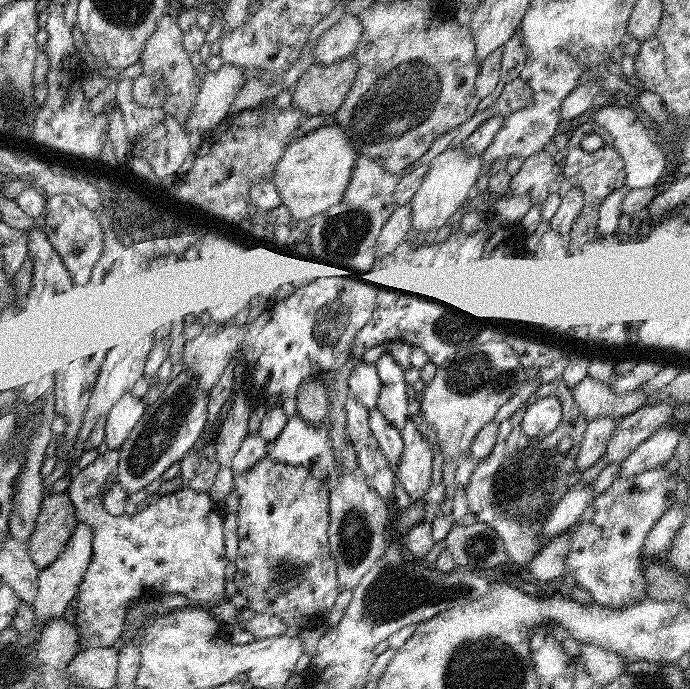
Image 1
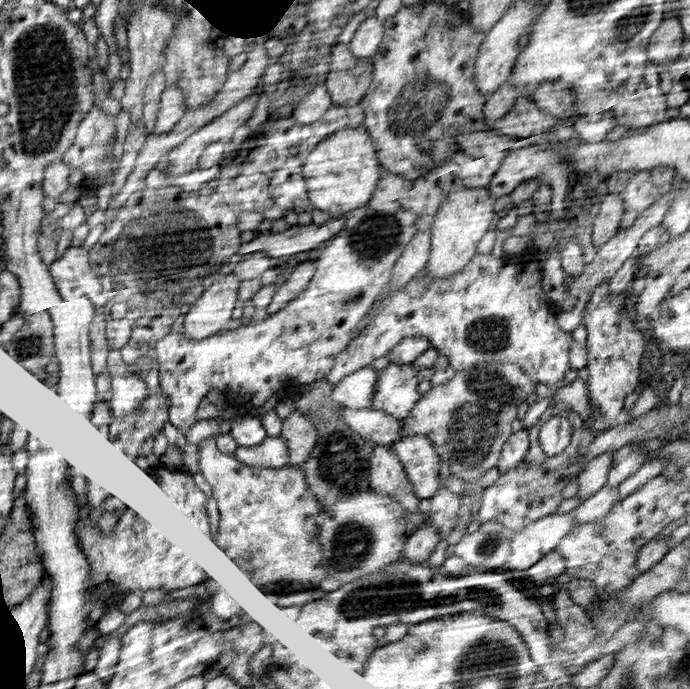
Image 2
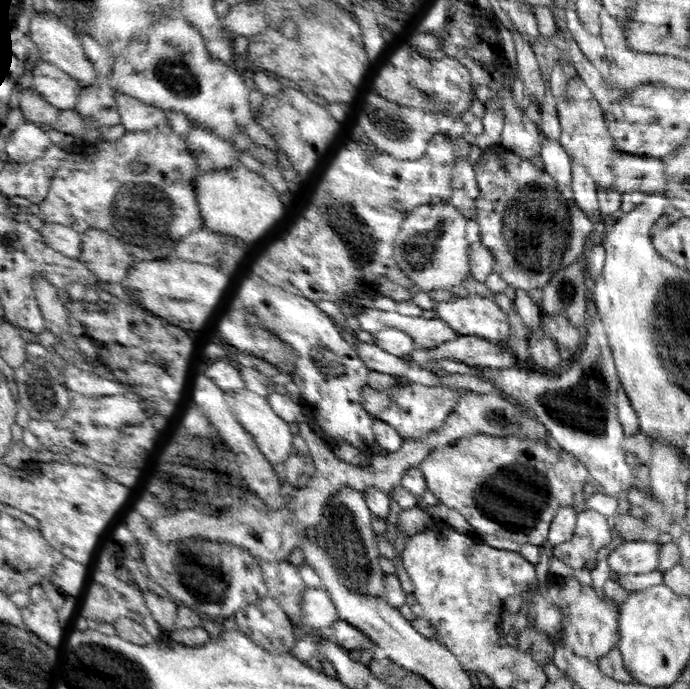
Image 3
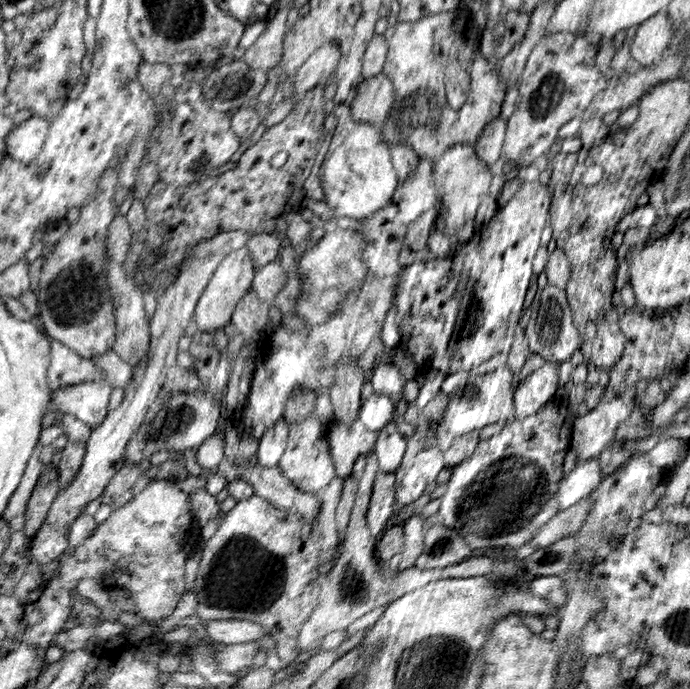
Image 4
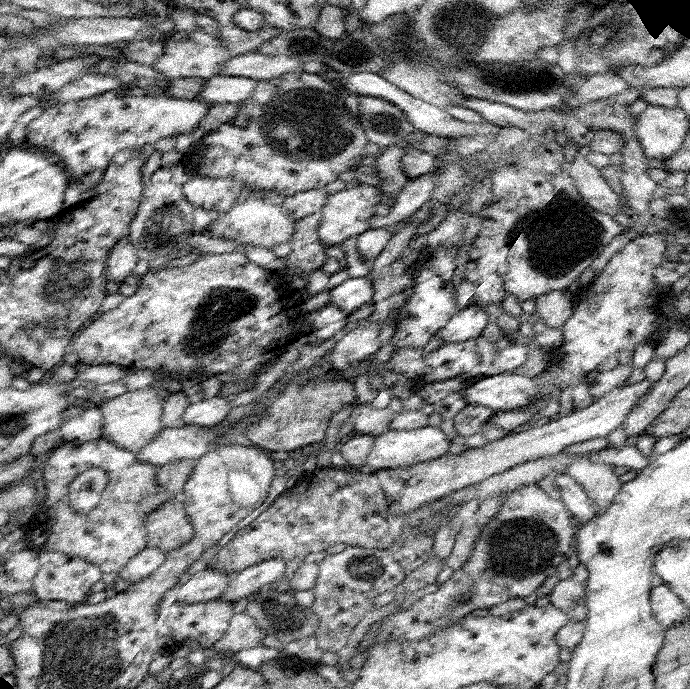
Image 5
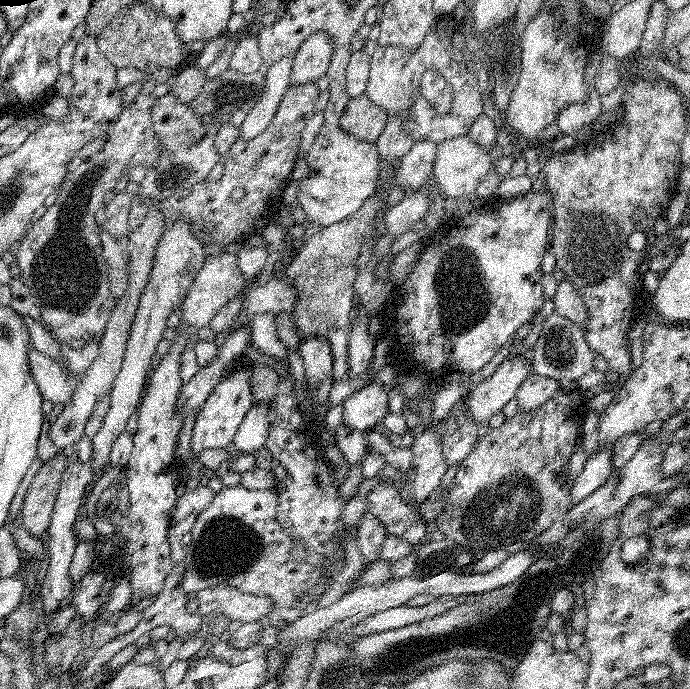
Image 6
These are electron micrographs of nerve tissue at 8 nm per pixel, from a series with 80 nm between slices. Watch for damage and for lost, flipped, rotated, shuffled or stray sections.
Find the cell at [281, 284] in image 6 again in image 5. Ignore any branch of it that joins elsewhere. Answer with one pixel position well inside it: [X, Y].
[368, 421]

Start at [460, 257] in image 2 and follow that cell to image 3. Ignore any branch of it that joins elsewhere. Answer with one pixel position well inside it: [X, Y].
[237, 204]

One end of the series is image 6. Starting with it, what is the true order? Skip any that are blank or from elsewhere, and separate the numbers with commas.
6, 5, 4, 3, 1, 2

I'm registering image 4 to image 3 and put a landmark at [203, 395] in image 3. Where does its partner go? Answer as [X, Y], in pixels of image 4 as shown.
[232, 238]

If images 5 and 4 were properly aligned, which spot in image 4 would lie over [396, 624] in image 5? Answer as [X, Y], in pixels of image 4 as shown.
[140, 140]

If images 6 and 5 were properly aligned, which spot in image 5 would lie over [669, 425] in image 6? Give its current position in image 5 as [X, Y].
[131, 80]

